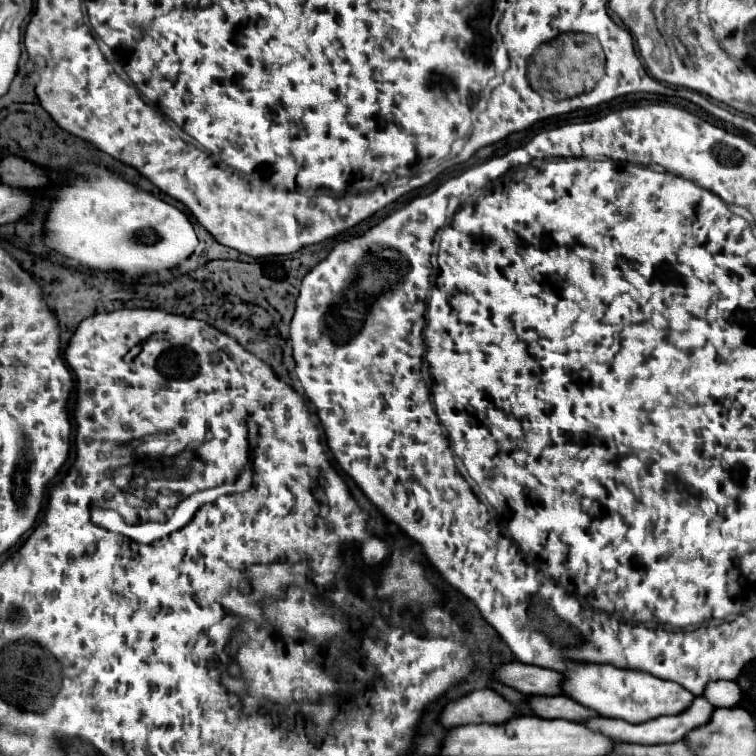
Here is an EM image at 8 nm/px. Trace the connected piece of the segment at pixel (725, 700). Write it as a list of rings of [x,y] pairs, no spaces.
[[[727,680],[711,682],[703,696],[709,698],[717,708],[721,708],[721,706],[735,708],[735,706],[743,704],[743,700],[745,700],[745,692],[741,690],[741,686],[737,682],[727,682]]]

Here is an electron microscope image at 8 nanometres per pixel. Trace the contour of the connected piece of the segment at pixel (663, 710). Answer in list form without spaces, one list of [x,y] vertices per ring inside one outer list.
[[[569,664],[565,678],[569,678],[569,694],[565,696],[577,698],[577,702],[583,702],[583,706],[593,706],[593,710],[599,710],[601,716],[621,718],[631,724],[643,724],[659,716],[681,714],[695,698],[677,682],[661,680],[645,672],[615,668],[609,664]]]

